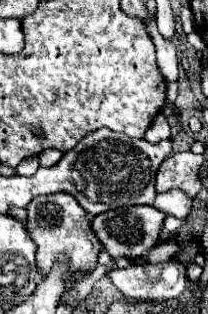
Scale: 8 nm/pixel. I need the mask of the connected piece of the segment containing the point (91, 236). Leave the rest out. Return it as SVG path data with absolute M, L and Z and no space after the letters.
M52 193L52 195L44 195L44 197L36 197L32 199L32 203L28 203L28 223L26 223L34 243L38 245L36 251L36 263L42 275L46 275L54 263L54 255L68 255L70 259L70 271L66 275L66 281L70 279L72 273L88 273L96 267L96 255L102 249L102 243L98 241L90 217L84 211L84 207L80 207L80 203L76 203L76 199L68 193Z

